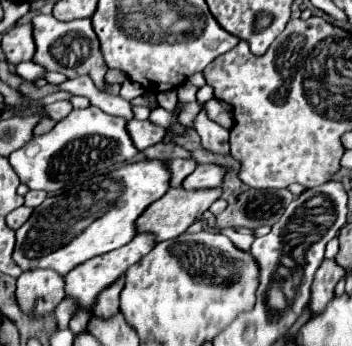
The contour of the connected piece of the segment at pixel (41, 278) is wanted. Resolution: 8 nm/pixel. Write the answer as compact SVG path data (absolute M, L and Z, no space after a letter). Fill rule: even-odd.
M29 270L17 278L17 302L25 312L51 312L65 298L65 282L55 270Z

